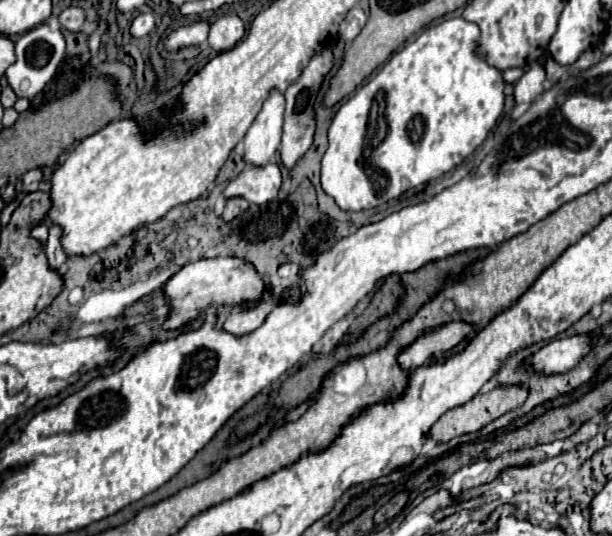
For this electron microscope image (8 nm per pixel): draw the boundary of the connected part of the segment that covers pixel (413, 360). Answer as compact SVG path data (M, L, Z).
M450 322L438 330L432 330L400 354L400 364L404 364L404 370L414 370L432 356L440 356L446 350L454 348L470 332L472 326L466 322Z

